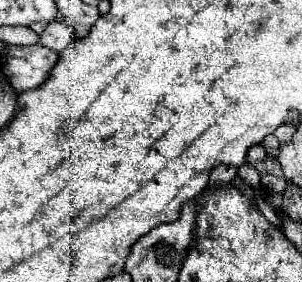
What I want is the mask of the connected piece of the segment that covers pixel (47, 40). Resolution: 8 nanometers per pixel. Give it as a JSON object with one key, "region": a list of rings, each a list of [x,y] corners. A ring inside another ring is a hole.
{"region":[[[55,21],[49,23],[49,27],[43,31],[43,35],[39,37],[39,43],[55,53],[61,53],[63,49],[67,49],[67,45],[75,39],[73,29],[69,27],[67,21]]]}

